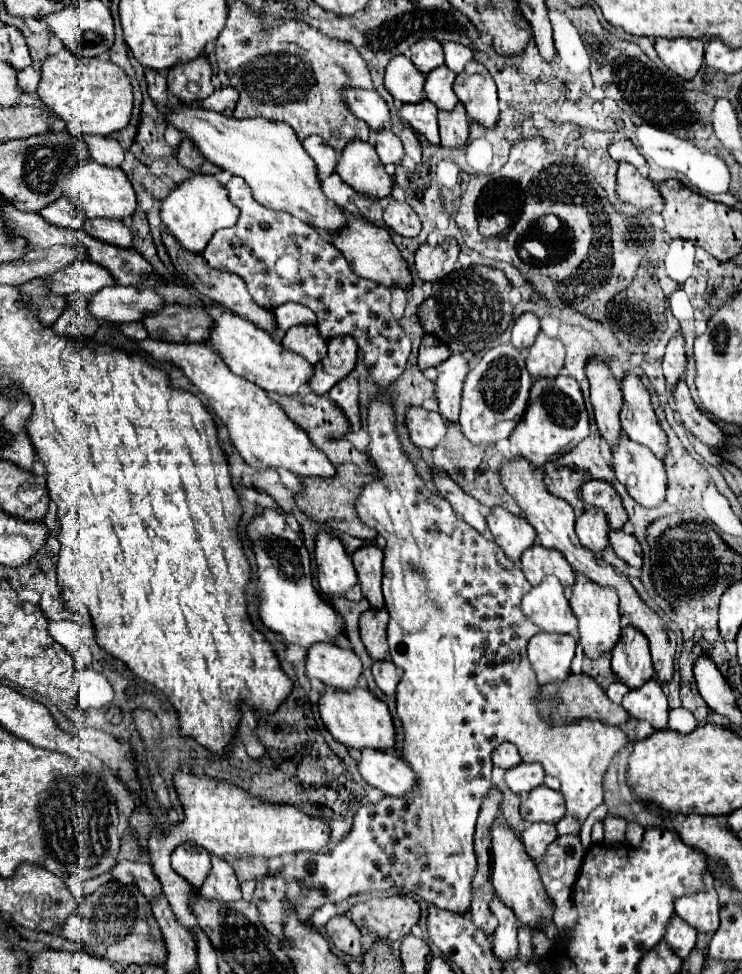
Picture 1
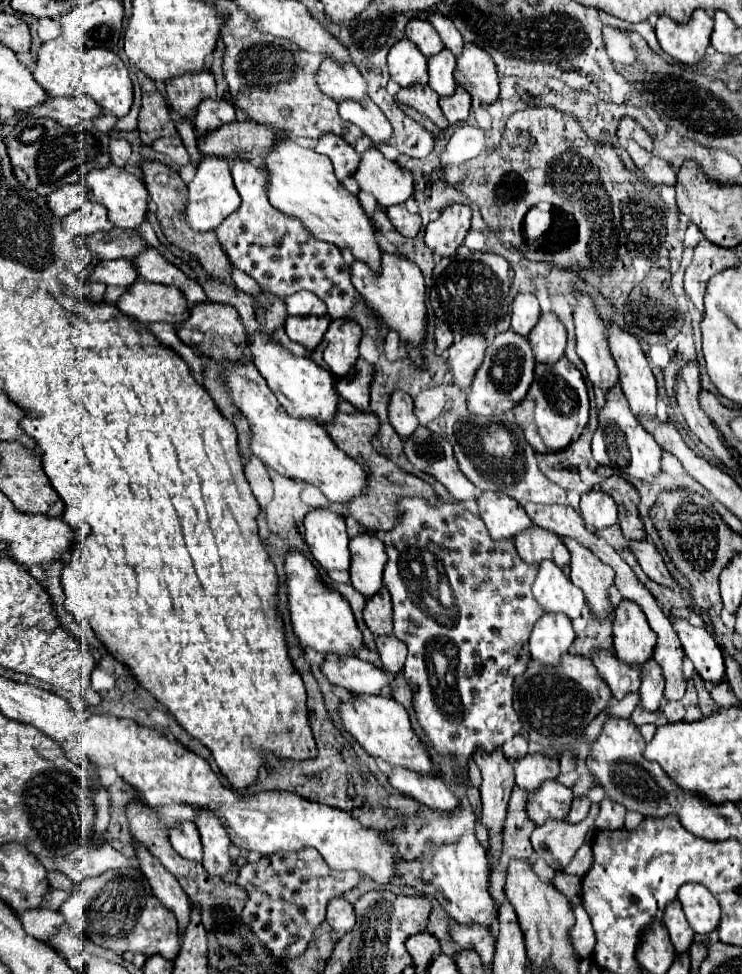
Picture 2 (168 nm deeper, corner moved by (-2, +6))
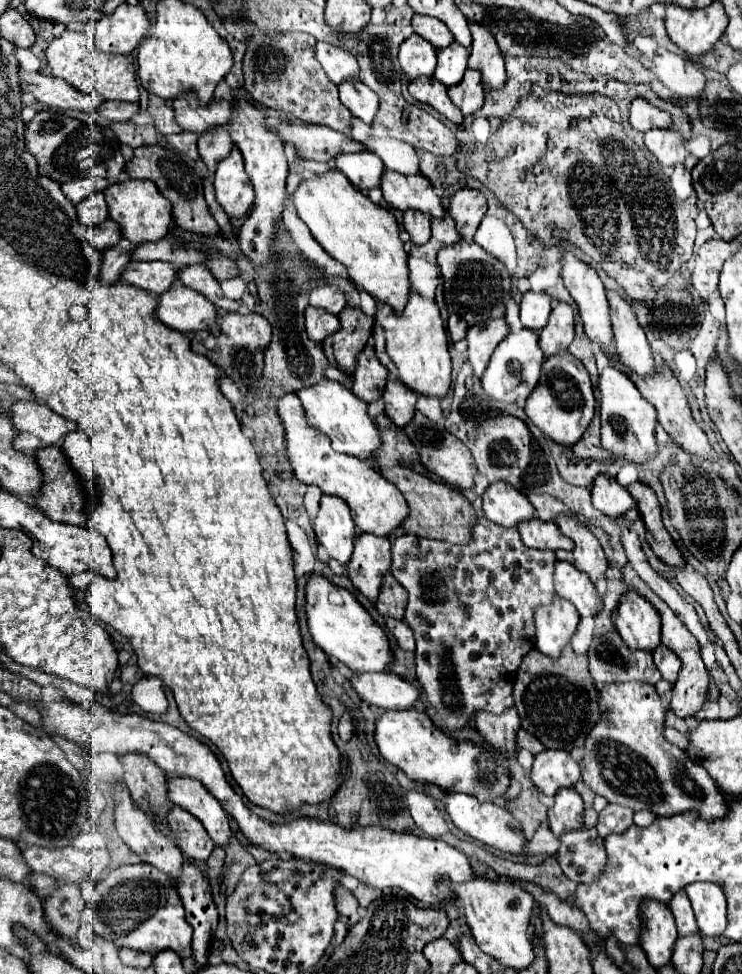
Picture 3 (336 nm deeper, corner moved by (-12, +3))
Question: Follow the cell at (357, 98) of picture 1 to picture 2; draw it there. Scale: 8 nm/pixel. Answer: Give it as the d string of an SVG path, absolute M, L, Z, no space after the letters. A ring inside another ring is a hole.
M326 58L316 74L316 84L334 100L360 100L366 96L366 82L352 62L336 62L332 58Z

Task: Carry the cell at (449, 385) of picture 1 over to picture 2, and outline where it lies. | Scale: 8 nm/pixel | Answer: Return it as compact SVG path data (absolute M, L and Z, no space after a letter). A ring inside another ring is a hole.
M464 334L448 348L448 366L454 374L454 384L468 388L480 362L484 360L486 338L480 334Z

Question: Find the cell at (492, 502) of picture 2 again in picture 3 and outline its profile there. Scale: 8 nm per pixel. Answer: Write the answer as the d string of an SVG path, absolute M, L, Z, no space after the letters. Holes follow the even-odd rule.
M490 485L484 495L484 515L500 527L516 527L520 521L534 519L534 507L528 497L512 485Z

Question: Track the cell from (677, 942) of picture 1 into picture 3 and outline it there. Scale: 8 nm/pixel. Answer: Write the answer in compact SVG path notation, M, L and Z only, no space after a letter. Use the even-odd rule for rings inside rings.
M684 891L676 893L668 907L670 907L670 911L674 913L674 919L676 919L678 935L680 935L680 937L698 933L698 925L696 925L696 919L694 919L694 913L692 913L690 901L688 901L688 897L686 897Z

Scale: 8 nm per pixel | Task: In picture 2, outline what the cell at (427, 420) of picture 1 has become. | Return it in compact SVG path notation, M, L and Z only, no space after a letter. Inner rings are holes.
M396 390L396 394L392 394L392 402L388 404L388 418L402 438L410 436L416 430L418 418L414 416L414 404L410 394L404 394L404 390Z

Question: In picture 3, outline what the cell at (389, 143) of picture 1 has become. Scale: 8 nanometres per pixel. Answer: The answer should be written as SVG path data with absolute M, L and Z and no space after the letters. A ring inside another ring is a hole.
M346 81L346 85L340 85L338 89L342 105L346 105L354 117L362 119L366 125L372 125L380 105L378 95L360 81Z

